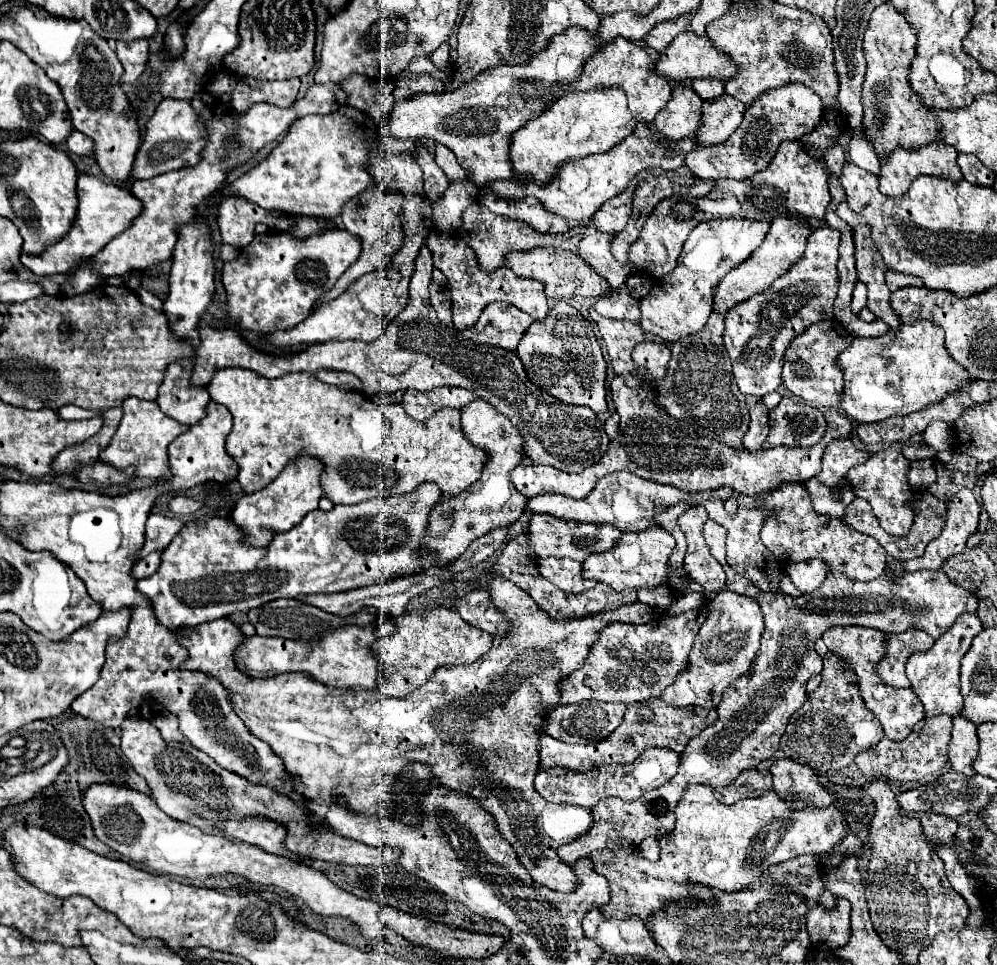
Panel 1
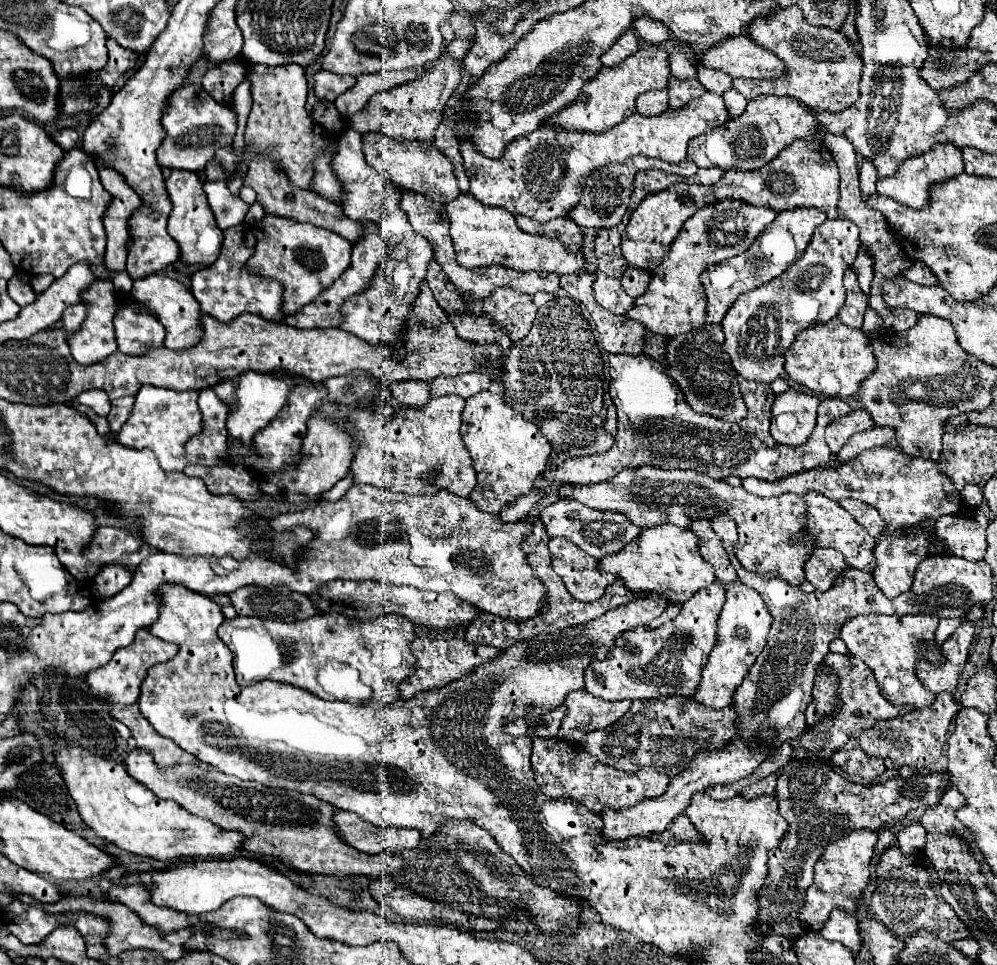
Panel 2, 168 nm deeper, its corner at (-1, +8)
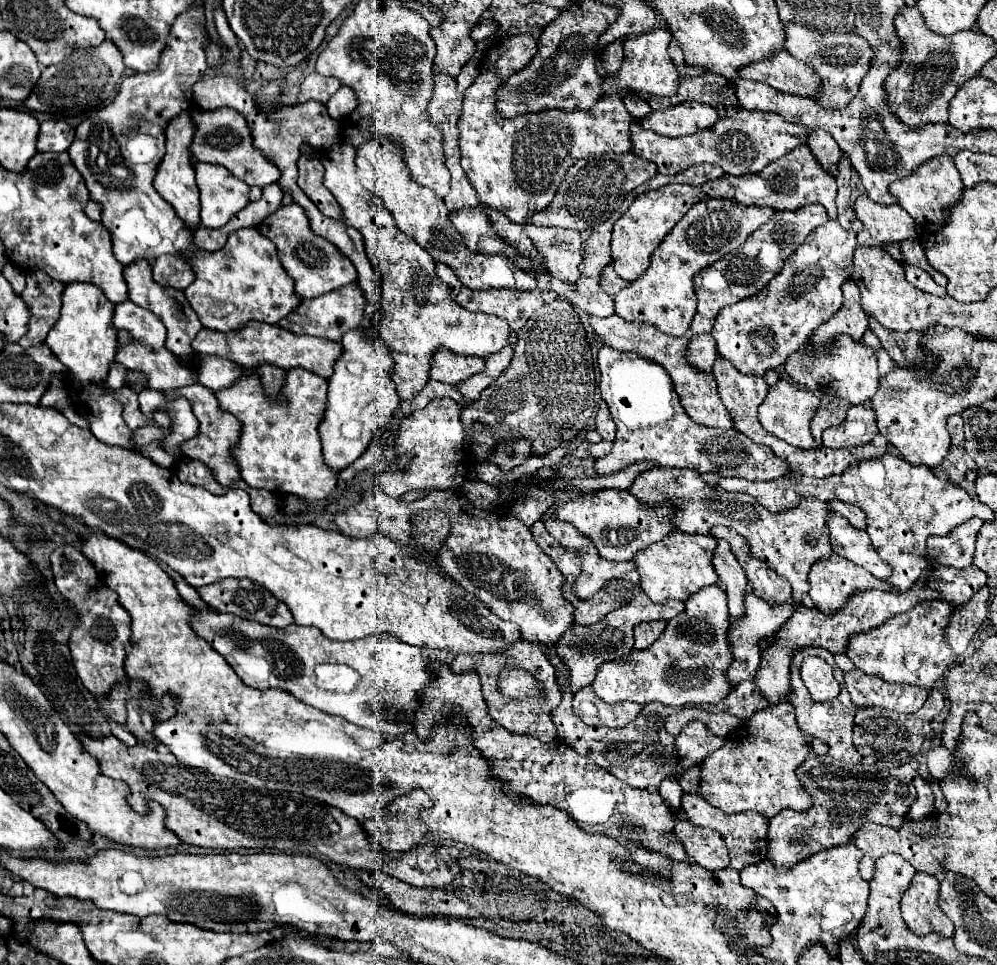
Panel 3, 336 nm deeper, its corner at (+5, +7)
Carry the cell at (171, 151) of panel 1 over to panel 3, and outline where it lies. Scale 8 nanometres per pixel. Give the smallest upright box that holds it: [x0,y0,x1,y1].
[190,107,280,187]

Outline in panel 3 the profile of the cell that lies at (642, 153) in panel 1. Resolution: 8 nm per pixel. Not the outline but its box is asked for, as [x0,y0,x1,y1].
[458,35,718,225]

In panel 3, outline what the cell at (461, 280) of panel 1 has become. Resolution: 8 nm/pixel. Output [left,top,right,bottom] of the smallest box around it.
[356,139,536,291]

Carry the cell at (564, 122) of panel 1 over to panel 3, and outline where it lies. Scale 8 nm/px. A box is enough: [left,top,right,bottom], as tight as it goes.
[602,29,680,97]

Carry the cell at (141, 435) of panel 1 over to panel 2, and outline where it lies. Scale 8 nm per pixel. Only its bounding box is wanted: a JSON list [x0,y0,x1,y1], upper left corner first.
[118,386,202,470]

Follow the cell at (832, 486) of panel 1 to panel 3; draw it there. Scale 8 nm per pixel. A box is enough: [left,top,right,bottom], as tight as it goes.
[824,405,878,447]

